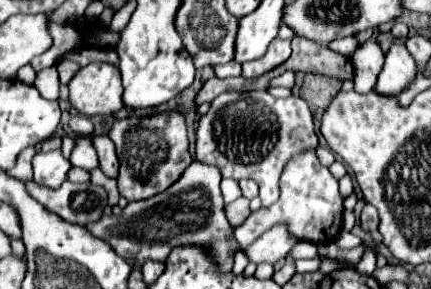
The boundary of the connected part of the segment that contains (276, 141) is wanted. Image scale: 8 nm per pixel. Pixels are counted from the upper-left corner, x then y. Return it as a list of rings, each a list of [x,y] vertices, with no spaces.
[[[241,91],[241,93],[221,93],[211,101],[211,109],[201,117],[197,127],[195,159],[201,163],[215,165],[223,177],[231,179],[253,179],[259,185],[259,197],[263,207],[269,207],[279,199],[279,175],[291,159],[293,153],[299,153],[307,147],[317,147],[319,141],[313,129],[313,115],[307,103],[301,97],[275,99],[267,91]]]

